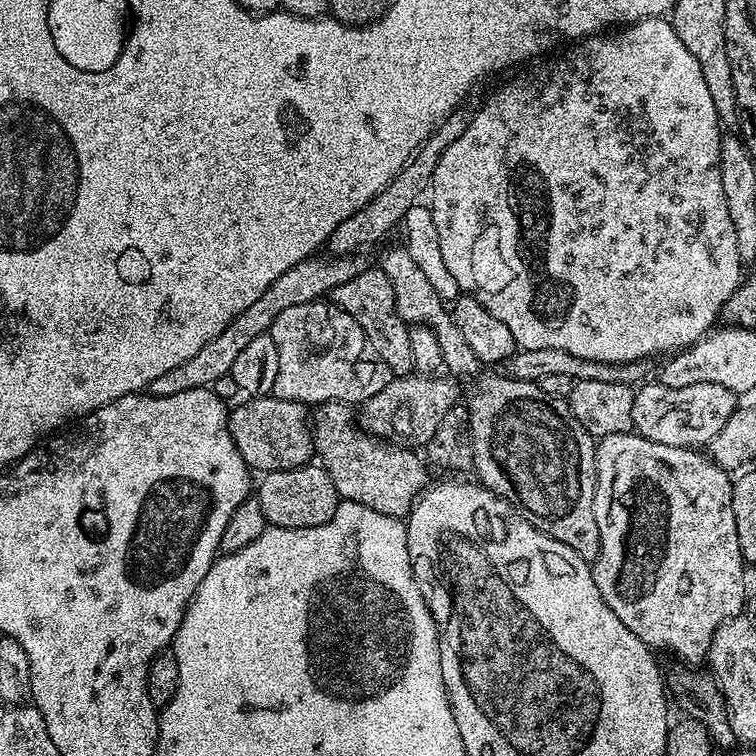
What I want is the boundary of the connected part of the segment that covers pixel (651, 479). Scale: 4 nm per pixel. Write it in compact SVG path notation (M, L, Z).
M635 431L622 434L601 436L596 440L596 493L594 494L594 518L598 522L598 538L600 549L590 567L594 574L594 582L598 586L598 594L618 614L618 619L626 625L630 634L637 636L642 643L653 650L665 648L668 652L677 652L681 661L703 661L710 650L710 642L718 630L733 616L739 616L746 608L746 587L744 588L744 571L746 565L742 558L742 550L738 546L738 526L734 526L734 506L732 505L733 477L725 469L712 461L712 457L695 448L679 448L678 446L662 446L662 442L650 442L650 438L637 436Z

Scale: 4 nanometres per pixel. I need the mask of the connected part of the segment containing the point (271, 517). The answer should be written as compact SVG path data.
M309 462L301 468L263 473L259 477L254 498L262 506L265 521L274 528L322 526L330 522L330 518L336 512L336 507L341 502L330 476L316 462Z

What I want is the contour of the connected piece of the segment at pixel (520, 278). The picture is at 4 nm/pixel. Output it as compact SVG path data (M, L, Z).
M658 16L639 20L621 27L619 30L609 31L607 34L585 36L568 46L568 49L561 56L556 56L553 60L548 59L544 58L533 63L531 65L533 68L529 72L514 77L505 88L498 89L477 110L476 116L474 112L474 115L468 121L466 130L462 130L462 134L458 138L454 138L454 142L450 142L450 146L446 146L446 150L438 158L438 166L434 170L430 185L430 196L432 192L430 207L434 214L434 227L438 229L438 243L440 243L442 249L442 258L450 269L454 282L458 282L461 293L470 295L478 302L482 302L482 306L486 306L486 310L490 310L490 314L494 314L494 318L498 318L498 322L510 326L510 334L514 334L517 349L542 350L549 348L550 350L566 350L566 354L574 354L578 358L590 358L594 362L602 362L603 364L632 364L636 360L657 358L656 356L662 355L663 352L675 354L685 348L691 348L696 341L708 335L710 329L715 325L712 323L717 323L720 320L720 311L726 302L726 298L730 298L730 294L734 294L734 290L742 282L742 275L740 276L742 261L738 254L734 222L730 222L730 210L726 210L726 198L722 194L722 174L718 162L722 125L714 110L714 101L710 98L710 90L706 87L706 81L702 78L702 69L698 67L694 54L690 54L690 50L686 50L686 46L682 46L682 38L678 38L678 34L674 34L671 19Z

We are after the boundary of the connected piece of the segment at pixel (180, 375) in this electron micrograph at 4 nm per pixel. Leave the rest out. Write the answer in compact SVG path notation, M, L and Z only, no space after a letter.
M324 254L309 256L308 259L298 262L298 266L290 266L290 270L286 270L282 278L274 281L266 290L266 294L262 294L262 298L257 298L251 306L246 306L246 310L242 310L242 314L238 314L238 318L234 318L234 322L230 322L230 326L226 326L226 330L222 330L218 338L210 338L210 342L206 342L206 346L202 346L198 354L186 358L182 366L174 366L174 370L166 370L166 374L154 378L154 382L148 384L147 391L154 396L169 396L182 394L182 390L211 388L217 378L231 373L238 354L250 343L250 338L265 335L271 329L274 318L282 314L282 310L327 297L334 286L342 286L342 282L350 282L350 278L362 274L366 266L366 260L363 260L365 257L360 254L331 258L325 256Z

